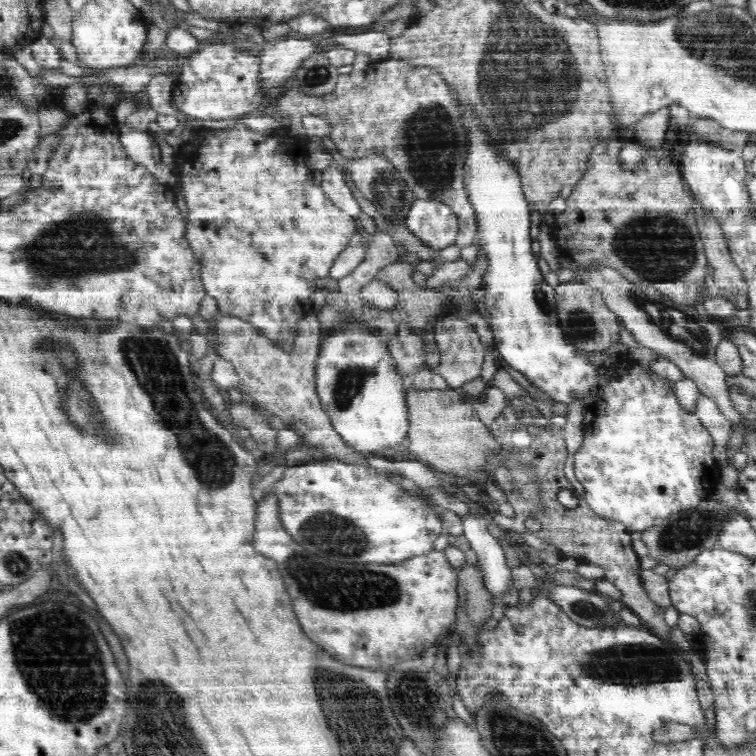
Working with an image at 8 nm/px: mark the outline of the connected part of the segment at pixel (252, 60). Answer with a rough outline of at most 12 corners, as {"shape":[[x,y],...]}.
{"shape":[[201,45],[172,100],[185,118],[258,113],[260,58]]}

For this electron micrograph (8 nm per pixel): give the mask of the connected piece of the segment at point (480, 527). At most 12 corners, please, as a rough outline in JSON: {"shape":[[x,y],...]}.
{"shape":[[470,501],[462,517],[486,590],[501,601],[513,583],[490,517]]}

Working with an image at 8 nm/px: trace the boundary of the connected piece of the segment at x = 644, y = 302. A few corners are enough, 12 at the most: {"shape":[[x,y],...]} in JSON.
{"shape":[[598,264],[568,268],[731,425],[721,321]]}

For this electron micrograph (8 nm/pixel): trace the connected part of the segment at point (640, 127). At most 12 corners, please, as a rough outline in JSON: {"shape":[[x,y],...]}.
{"shape":[[671,109],[645,114],[632,126],[635,141],[660,147],[666,138]]}

